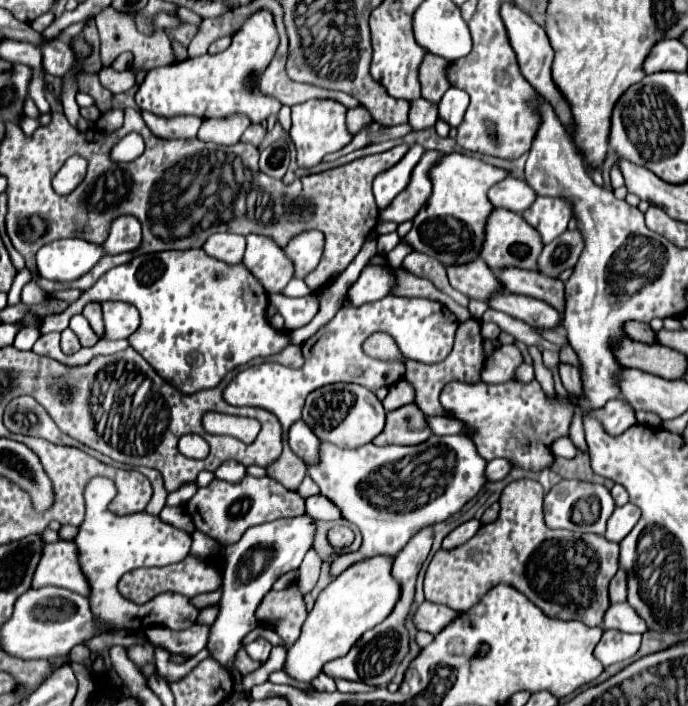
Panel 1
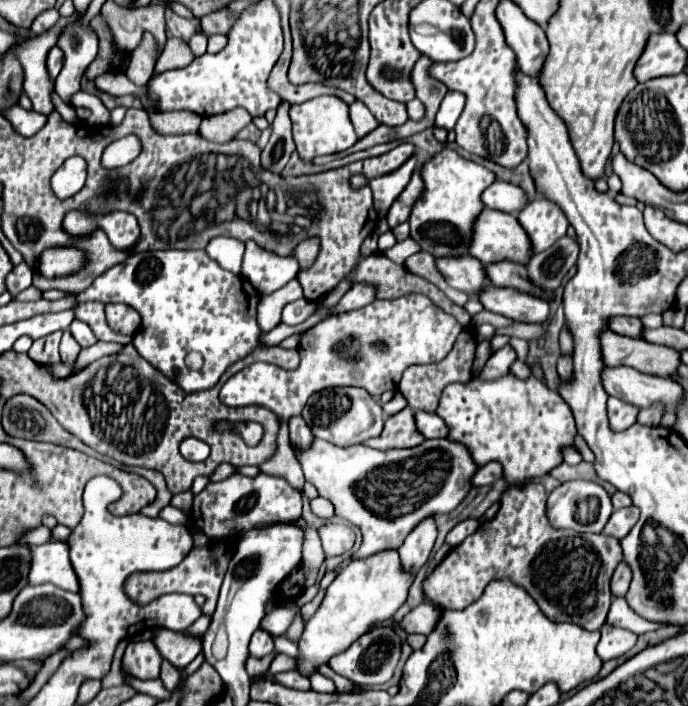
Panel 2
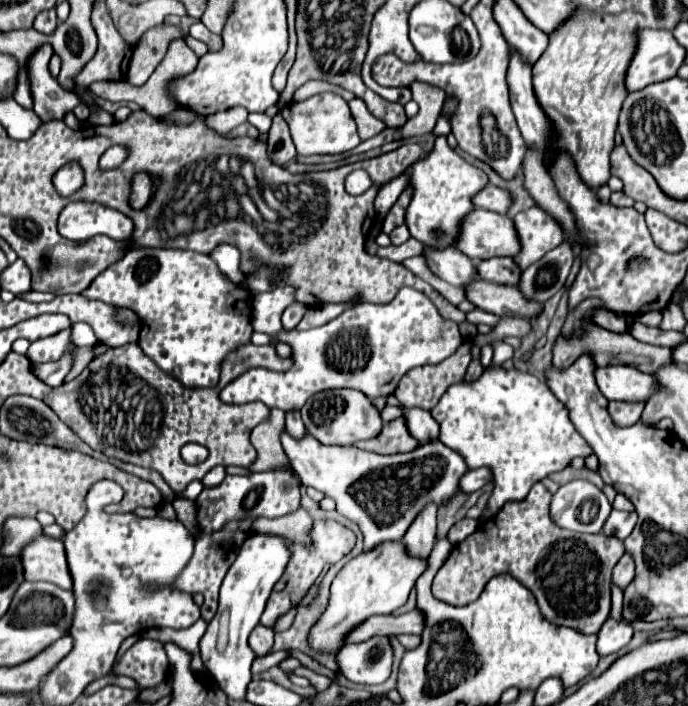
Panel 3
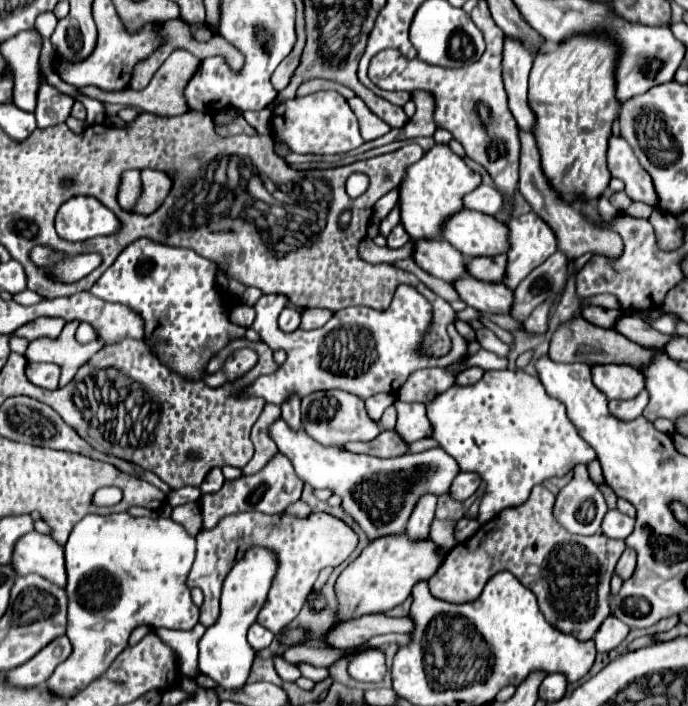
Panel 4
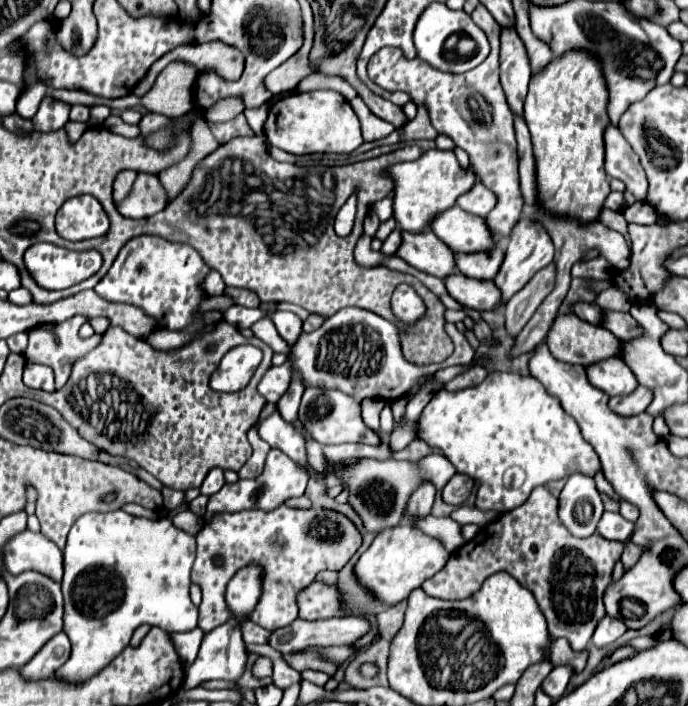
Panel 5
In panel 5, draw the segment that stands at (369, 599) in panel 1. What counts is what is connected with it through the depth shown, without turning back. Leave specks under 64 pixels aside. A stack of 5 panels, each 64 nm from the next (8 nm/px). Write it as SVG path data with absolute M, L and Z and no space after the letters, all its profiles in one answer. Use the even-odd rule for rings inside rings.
M406 522L400 523L388 532L380 532L370 548L360 556L354 566L354 576L362 588L366 588L382 604L398 604L410 596L410 592L422 586L424 580L434 576L448 560L448 552L436 540L426 536L422 530L412 528Z

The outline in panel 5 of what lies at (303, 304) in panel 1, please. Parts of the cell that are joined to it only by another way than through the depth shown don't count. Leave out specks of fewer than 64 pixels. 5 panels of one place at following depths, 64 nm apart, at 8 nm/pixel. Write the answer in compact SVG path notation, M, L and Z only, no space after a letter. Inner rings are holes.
M274 312L272 320L274 320L280 336L284 336L286 342L294 344L298 334L302 332L302 320L292 312Z

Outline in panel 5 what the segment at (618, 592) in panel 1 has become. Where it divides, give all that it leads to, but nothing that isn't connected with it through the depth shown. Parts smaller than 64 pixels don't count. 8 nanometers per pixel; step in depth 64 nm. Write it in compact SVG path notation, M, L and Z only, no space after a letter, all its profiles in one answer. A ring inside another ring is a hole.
M628 542L628 544L626 544L626 548L624 548L624 554L622 554L624 570L626 570L626 568L632 568L632 566L638 562L638 558L640 558L640 548L638 548L636 544Z

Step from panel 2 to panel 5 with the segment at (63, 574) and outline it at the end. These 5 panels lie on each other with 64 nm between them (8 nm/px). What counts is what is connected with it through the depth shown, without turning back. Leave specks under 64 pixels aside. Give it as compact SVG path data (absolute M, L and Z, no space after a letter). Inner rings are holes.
M24 530L4 546L4 564L10 574L26 570L40 572L52 580L62 580L62 550L44 534Z

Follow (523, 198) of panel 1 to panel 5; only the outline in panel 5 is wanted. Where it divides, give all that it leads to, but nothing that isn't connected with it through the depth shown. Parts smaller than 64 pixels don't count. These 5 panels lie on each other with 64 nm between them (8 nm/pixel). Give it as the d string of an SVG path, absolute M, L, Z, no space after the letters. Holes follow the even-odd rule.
M476 182L474 188L466 194L462 194L458 198L458 206L470 214L476 216L488 216L488 212L492 212L492 208L496 206L496 196L492 190L484 188L484 184Z

